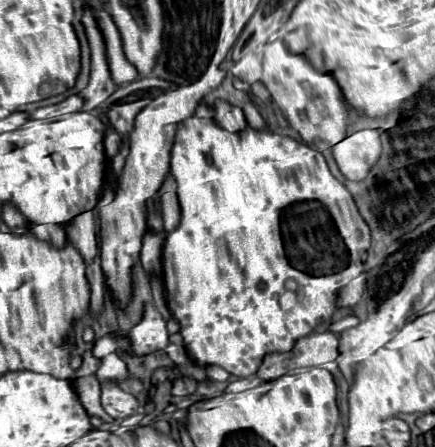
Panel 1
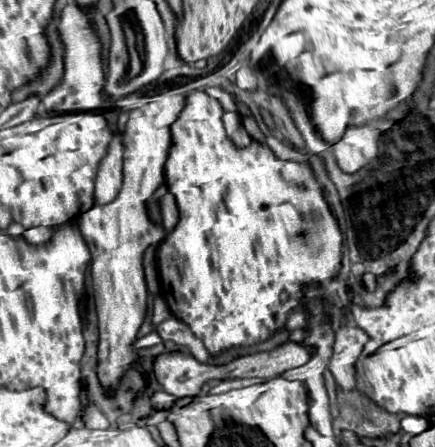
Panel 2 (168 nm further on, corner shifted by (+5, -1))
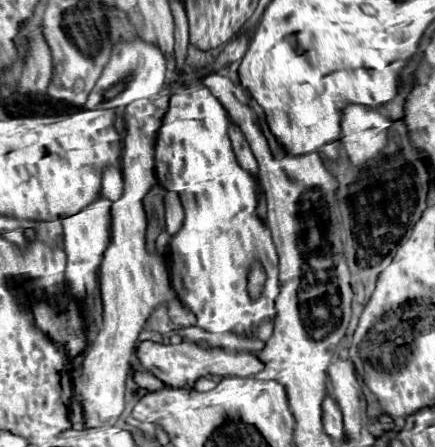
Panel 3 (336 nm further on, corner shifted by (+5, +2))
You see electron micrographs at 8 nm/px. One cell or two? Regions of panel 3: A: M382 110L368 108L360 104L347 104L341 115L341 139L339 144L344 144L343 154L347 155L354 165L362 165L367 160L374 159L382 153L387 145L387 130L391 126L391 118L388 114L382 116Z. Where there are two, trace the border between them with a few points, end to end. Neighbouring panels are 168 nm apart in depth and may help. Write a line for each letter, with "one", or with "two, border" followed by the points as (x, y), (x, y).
A: one

